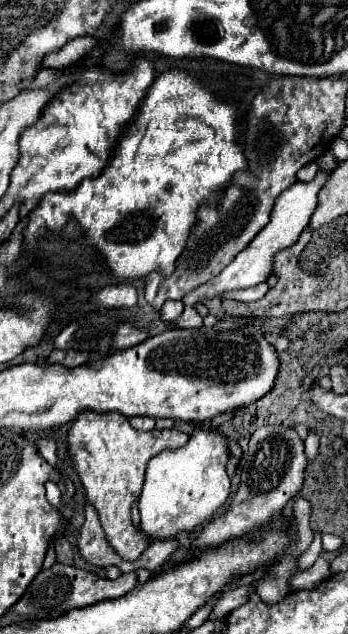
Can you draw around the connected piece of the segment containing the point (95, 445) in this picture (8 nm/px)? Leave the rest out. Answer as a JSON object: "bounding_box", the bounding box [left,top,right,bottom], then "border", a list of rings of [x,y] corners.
{"bounding_box":[68,410,188,560],"border":[[[88,410],[74,420],[68,432],[68,452],[72,464],[86,488],[88,502],[92,502],[98,510],[106,538],[122,558],[136,560],[150,544],[150,536],[134,526],[130,514],[132,504],[140,498],[148,460],[162,450],[182,448],[188,438],[188,434],[178,430],[138,432],[130,426],[128,418],[120,416],[118,412],[98,414]]]}

